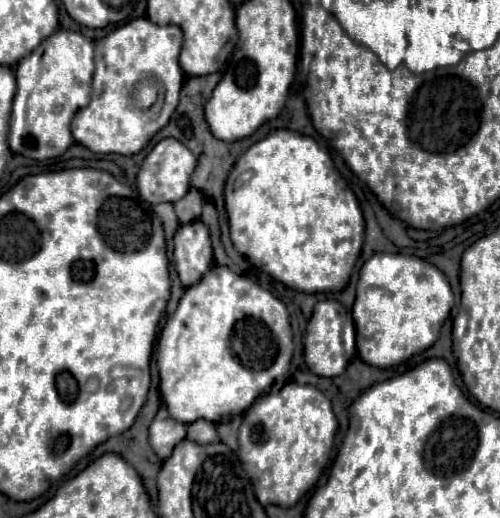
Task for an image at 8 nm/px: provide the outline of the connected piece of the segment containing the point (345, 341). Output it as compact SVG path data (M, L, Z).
M319 301L307 323L303 337L305 363L319 377L337 377L345 371L356 351L356 331L352 321L345 324L344 306L337 301Z

